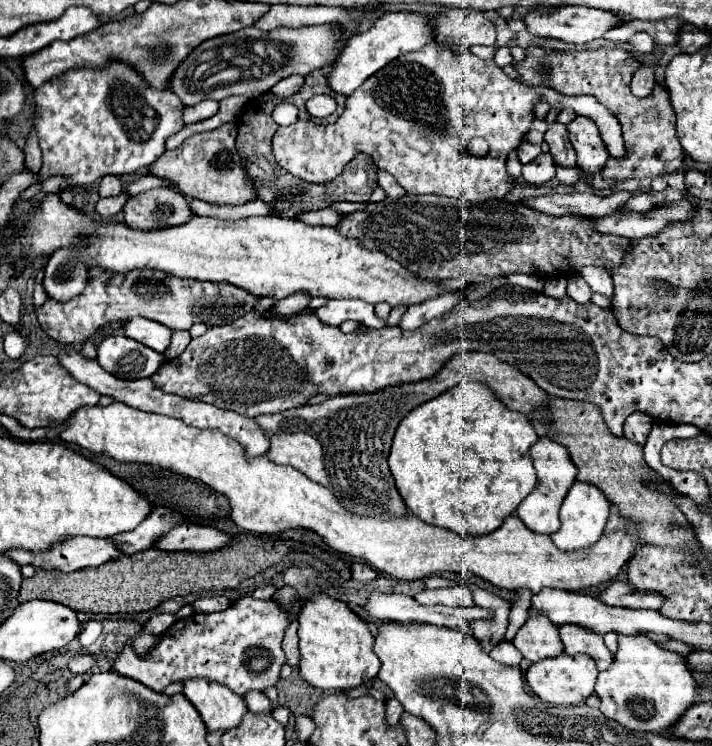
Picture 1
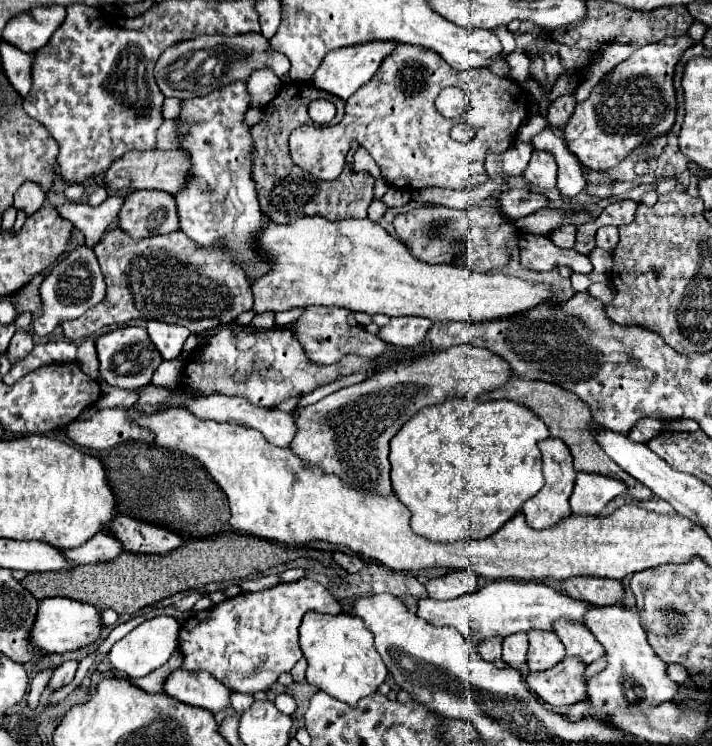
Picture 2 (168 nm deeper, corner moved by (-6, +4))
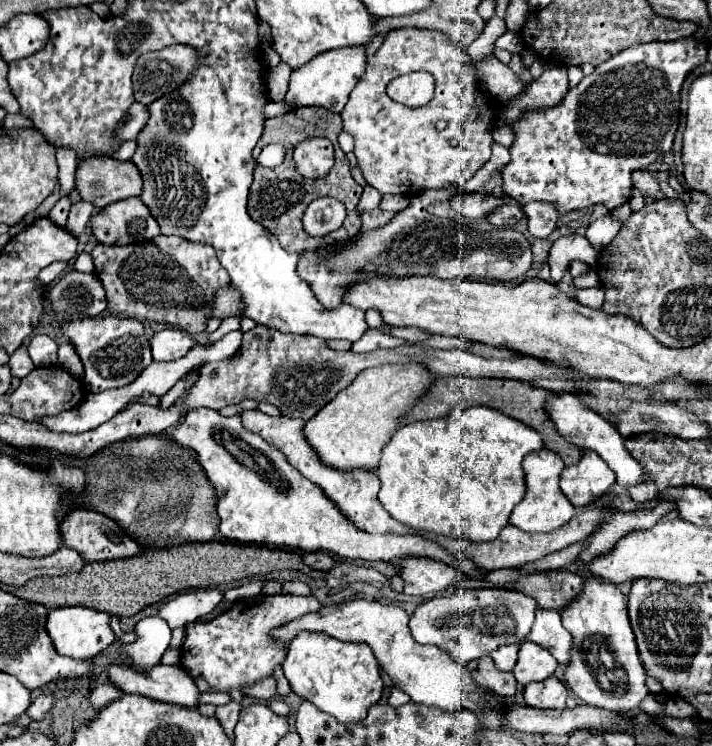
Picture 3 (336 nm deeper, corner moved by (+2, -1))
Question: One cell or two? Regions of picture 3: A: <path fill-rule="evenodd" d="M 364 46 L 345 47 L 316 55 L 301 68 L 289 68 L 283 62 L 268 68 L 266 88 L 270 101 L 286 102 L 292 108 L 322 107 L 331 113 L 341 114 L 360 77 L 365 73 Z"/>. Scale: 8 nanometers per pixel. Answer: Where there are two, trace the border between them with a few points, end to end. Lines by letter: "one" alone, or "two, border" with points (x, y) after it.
A: two, border (294, 69), (290, 74), (287, 84), (285, 101)

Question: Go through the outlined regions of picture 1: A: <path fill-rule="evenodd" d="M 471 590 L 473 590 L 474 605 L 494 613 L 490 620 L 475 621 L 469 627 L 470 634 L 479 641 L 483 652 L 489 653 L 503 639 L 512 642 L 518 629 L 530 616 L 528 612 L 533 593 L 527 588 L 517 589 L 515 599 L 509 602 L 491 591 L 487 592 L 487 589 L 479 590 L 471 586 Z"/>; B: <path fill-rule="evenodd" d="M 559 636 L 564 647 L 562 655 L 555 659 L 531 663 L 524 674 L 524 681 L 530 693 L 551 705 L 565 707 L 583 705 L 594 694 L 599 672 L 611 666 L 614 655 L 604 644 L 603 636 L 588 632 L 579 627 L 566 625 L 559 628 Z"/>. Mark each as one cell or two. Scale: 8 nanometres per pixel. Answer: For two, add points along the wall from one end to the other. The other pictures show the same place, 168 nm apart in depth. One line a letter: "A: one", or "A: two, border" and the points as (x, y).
A: two, border (510, 602), (509, 621), (504, 631), (504, 638)
B: two, border (564, 652), (570, 655), (587, 655), (599, 671)

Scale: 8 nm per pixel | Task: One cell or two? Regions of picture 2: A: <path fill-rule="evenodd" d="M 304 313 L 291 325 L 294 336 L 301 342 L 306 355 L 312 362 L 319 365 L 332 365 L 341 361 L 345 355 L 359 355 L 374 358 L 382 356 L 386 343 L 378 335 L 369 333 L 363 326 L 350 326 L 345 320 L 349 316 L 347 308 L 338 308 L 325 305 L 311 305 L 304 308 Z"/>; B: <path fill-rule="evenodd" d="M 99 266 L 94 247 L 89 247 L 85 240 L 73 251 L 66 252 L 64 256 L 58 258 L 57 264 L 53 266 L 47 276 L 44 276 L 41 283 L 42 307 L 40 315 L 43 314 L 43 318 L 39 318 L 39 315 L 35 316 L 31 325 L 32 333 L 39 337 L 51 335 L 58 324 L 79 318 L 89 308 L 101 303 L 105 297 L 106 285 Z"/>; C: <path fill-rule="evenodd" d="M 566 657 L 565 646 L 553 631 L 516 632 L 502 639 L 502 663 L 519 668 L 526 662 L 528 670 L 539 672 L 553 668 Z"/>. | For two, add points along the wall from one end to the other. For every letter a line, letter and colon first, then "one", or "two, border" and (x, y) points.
A: one
B: one
C: two, border (526, 633), (528, 642), (526, 661)

